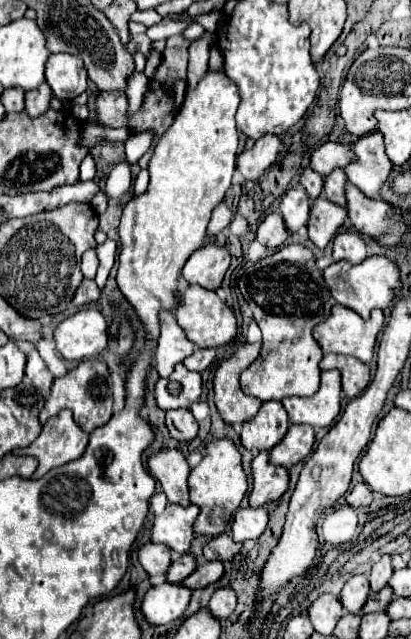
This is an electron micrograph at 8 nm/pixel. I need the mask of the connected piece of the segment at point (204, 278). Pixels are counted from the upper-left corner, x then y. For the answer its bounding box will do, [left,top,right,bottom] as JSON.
[183,245,231,289]

